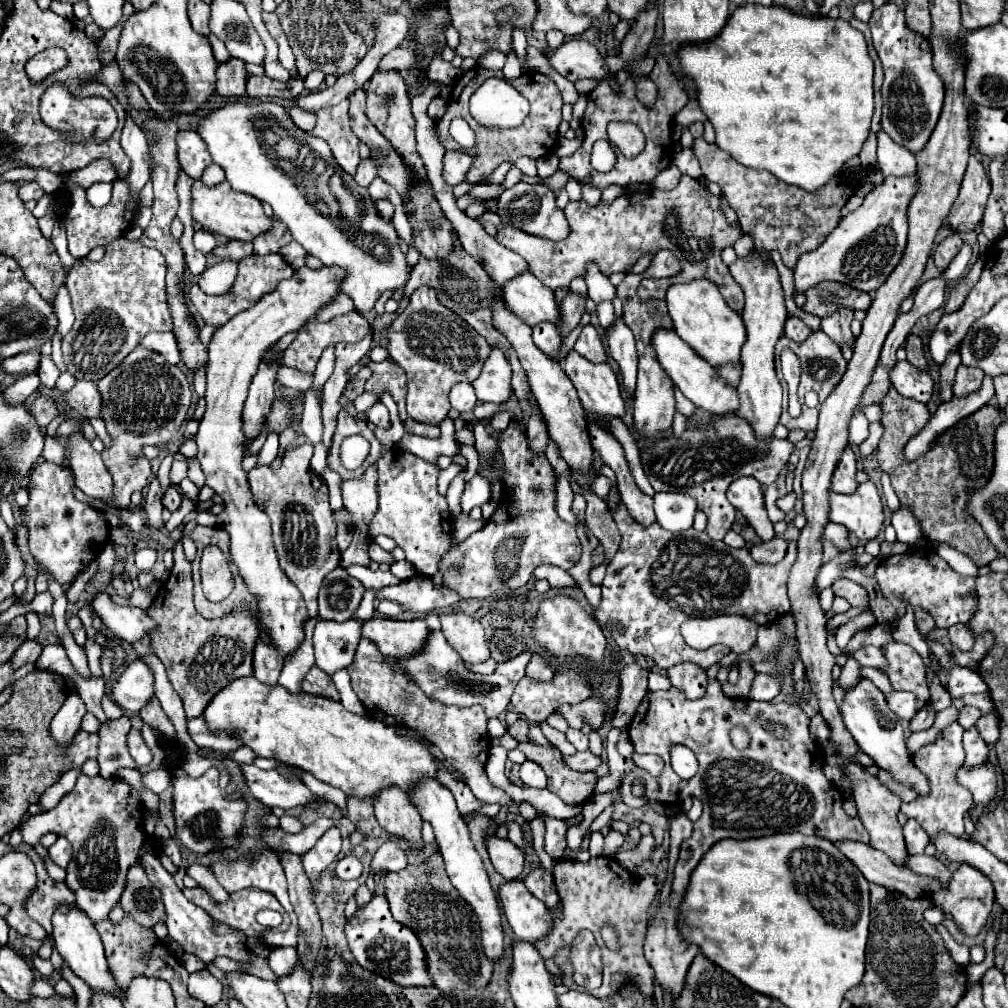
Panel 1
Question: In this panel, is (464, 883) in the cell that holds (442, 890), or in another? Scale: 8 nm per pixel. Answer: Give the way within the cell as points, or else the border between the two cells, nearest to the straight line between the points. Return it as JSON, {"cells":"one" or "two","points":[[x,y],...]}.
{"cells":"two","points":[[439,850],[443,856],[445,869],[452,886],[456,888],[458,894],[464,899],[465,905],[469,906],[476,921]]}

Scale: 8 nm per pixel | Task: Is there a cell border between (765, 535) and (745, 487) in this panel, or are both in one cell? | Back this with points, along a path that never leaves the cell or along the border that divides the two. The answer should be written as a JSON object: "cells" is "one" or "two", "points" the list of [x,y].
{"cells":"one","points":[[760,526]]}

